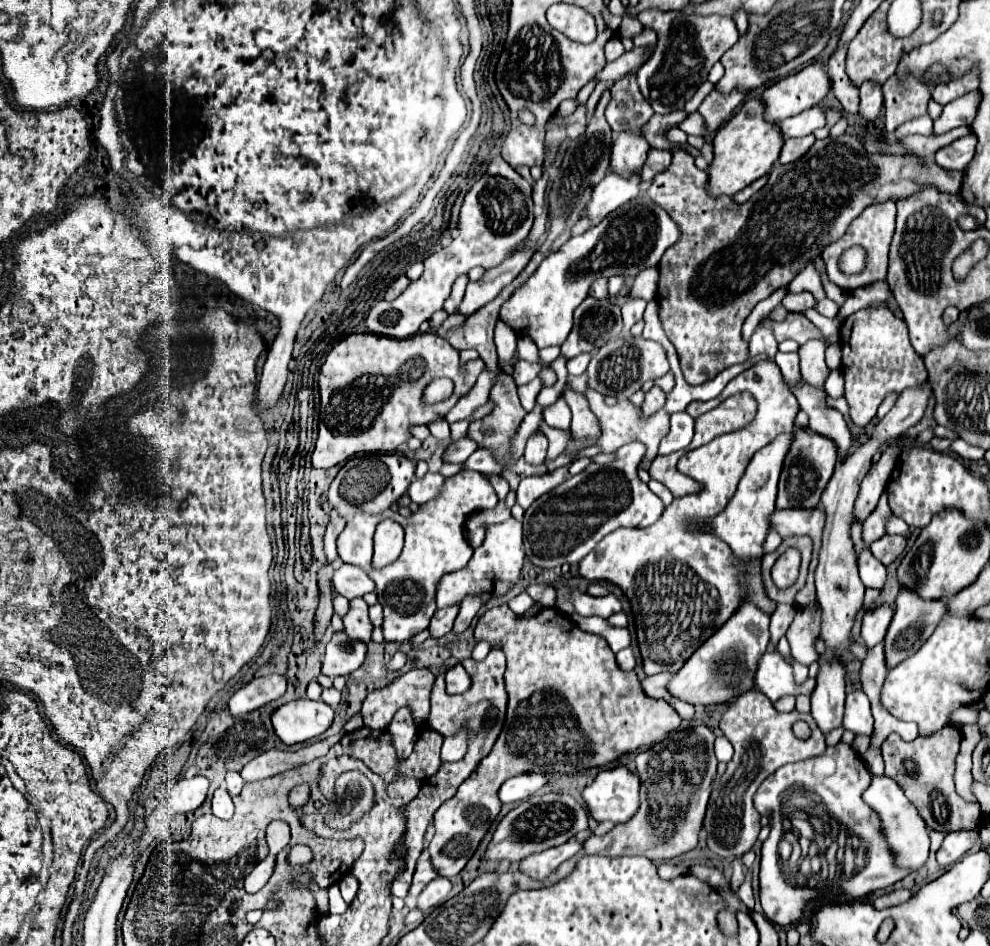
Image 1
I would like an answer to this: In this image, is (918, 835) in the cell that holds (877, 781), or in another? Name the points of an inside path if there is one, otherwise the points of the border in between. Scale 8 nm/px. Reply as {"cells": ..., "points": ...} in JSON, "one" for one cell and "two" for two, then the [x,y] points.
{"cells":"one","points":[[890,807],[904,815]]}

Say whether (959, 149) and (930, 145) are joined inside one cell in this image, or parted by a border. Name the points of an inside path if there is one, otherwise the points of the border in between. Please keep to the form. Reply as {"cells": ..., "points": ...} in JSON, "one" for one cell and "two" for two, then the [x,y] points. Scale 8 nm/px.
{"cells":"two","points":[[933,157],[940,148],[949,146],[954,140],[964,138],[964,136],[973,133]]}

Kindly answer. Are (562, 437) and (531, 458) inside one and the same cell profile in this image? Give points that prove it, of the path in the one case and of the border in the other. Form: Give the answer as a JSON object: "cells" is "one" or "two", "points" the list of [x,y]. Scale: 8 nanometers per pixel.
{"cells":"two","points":[[540,430],[546,435],[546,438],[549,440],[549,446],[547,449],[547,459]]}

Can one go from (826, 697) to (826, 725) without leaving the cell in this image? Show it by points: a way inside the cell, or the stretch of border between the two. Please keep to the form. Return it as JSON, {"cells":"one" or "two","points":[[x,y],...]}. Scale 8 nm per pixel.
{"cells":"one","points":[[825,711]]}

